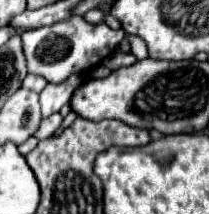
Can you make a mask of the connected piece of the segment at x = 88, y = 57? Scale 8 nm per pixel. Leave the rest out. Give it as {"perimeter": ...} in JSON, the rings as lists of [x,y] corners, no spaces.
{"perimeter":[[[68,17],[60,23],[26,31],[22,35],[24,41],[24,55],[28,61],[28,71],[46,77],[48,83],[62,83],[72,73],[84,73],[94,65],[102,63],[110,57],[120,41],[124,39],[124,31],[114,31],[106,23],[86,23],[82,17]]]}

